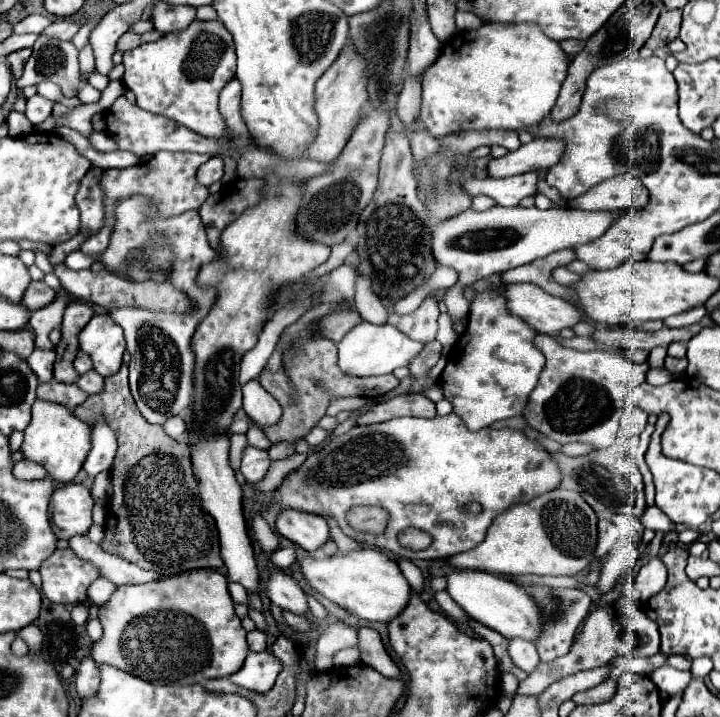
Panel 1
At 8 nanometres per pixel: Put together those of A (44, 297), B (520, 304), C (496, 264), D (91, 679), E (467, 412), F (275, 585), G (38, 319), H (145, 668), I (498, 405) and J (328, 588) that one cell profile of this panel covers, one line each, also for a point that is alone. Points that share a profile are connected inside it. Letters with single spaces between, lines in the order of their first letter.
A
B
C
D
E I
F
G
H
J

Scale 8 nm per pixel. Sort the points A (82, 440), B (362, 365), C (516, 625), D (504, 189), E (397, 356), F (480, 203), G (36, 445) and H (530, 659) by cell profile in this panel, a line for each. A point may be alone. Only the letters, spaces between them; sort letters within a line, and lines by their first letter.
A G
B E
C
D
F
H

